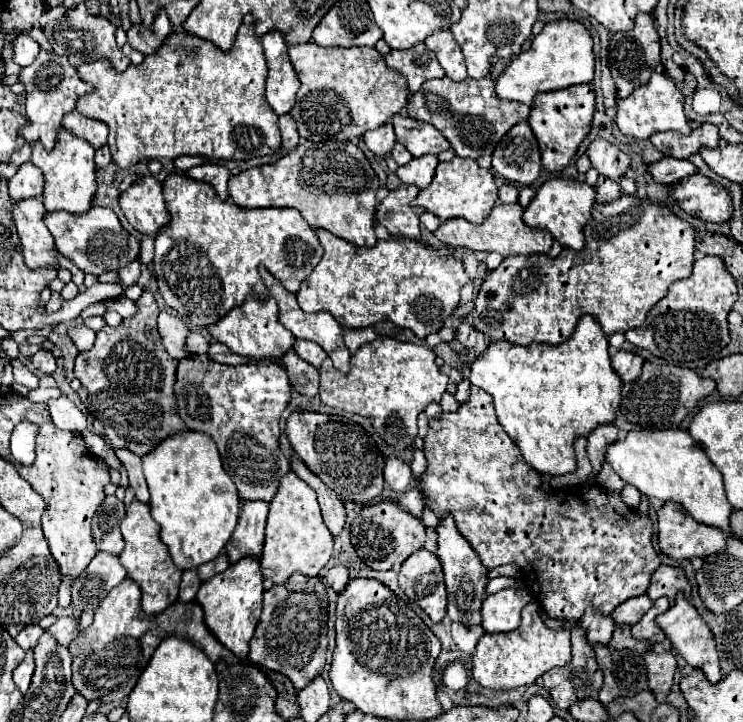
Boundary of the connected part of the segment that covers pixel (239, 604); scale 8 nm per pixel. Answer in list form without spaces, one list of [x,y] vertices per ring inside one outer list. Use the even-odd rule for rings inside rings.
[[[244,558],[236,562],[226,572],[210,578],[210,582],[204,582],[198,590],[196,602],[204,610],[204,624],[214,634],[214,638],[238,658],[248,656],[248,642],[262,614],[262,594],[264,576],[260,572],[258,558]]]

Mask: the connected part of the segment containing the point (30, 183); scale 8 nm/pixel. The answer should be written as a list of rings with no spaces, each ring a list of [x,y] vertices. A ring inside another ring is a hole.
[[[26,162],[18,168],[14,178],[8,180],[8,186],[10,186],[10,198],[14,202],[40,196],[42,194],[42,172],[32,162]]]

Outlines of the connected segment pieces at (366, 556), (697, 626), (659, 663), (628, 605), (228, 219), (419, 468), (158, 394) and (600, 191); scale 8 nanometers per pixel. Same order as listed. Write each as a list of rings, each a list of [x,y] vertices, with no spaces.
[[[392,500],[366,506],[362,514],[352,522],[350,534],[352,546],[356,548],[358,556],[372,570],[392,570],[394,566],[400,566],[410,554],[420,550],[426,540],[426,528],[422,526],[422,522],[398,508],[398,504],[394,504]]]
[[[682,594],[676,596],[674,606],[672,606],[666,614],[660,614],[660,616],[656,618],[656,624],[662,628],[662,632],[666,634],[666,638],[672,642],[672,648],[674,648],[692,668],[700,668],[700,670],[706,674],[708,682],[712,682],[712,684],[718,684],[718,682],[720,682],[722,672],[720,672],[718,648],[716,648],[714,636],[710,634],[710,628],[706,626],[706,622],[704,622],[702,616],[698,614],[698,610],[696,610]]]
[[[646,652],[644,656],[646,660],[646,668],[648,668],[648,684],[650,690],[664,698],[668,696],[672,684],[674,684],[674,672],[676,672],[676,658],[672,656],[672,652]]]
[[[642,594],[638,598],[628,598],[628,602],[622,602],[622,606],[618,606],[618,610],[614,610],[614,614],[610,614],[614,618],[616,624],[624,624],[624,626],[634,626],[636,622],[640,622],[640,618],[646,614],[646,610],[650,610],[652,600]]]
[[[182,174],[168,176],[164,202],[170,224],[156,236],[154,274],[166,306],[182,314],[180,318],[192,326],[212,326],[232,308],[242,306],[248,294],[260,300],[266,298],[260,286],[260,264],[274,274],[286,290],[296,294],[324,254],[316,232],[298,210],[240,210],[216,198],[212,186]]]
[[[416,449],[411,461],[411,469],[415,477],[420,477],[426,470],[427,460],[422,450]]]
[[[146,292],[146,298],[140,298],[138,306],[140,310],[134,318],[128,318],[118,328],[104,326],[96,334],[94,346],[78,354],[74,374],[82,382],[78,390],[80,400],[86,410],[104,424],[110,446],[126,448],[142,458],[168,436],[186,432],[188,428],[178,416],[174,396],[178,360],[166,354],[156,330],[156,300]]]
[[[600,176],[598,178],[598,184],[596,184],[596,202],[612,202],[614,198],[622,196],[620,192],[620,184],[606,178],[606,176]]]

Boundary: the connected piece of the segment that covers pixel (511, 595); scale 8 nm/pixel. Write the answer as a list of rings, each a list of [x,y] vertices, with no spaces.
[[[506,588],[482,602],[482,628],[486,632],[510,632],[520,626],[522,608],[532,602],[526,588]]]

